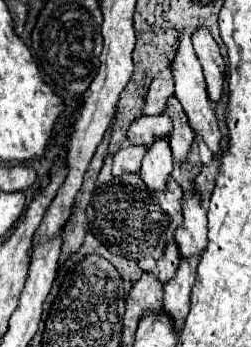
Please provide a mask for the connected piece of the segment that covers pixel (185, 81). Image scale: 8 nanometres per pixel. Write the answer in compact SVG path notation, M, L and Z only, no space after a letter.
M186 32L186 36L182 36L182 40L178 44L178 52L176 52L176 58L172 62L172 72L174 72L174 80L176 80L176 98L184 106L186 116L190 120L190 126L194 128L194 132L198 132L204 138L206 146L216 156L220 156L222 154L222 132L218 128L218 118L216 118L216 112L214 112L212 102L210 102L208 92L206 92L204 72L202 72L202 66L200 66L198 58L194 56L194 48L192 48L192 40L190 40L188 32Z

